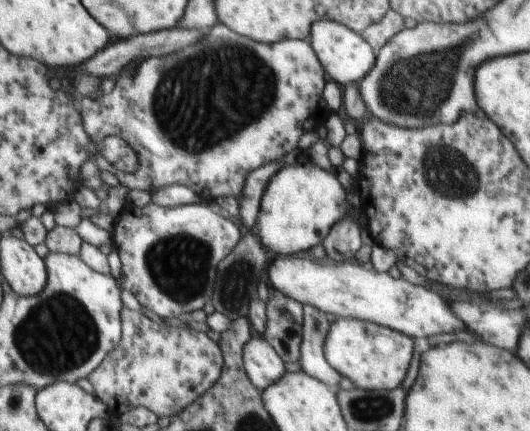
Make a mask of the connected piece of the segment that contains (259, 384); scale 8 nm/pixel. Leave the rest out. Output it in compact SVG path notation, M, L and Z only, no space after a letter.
M262 337L248 339L242 359L248 378L260 390L275 383L285 373L283 361Z

